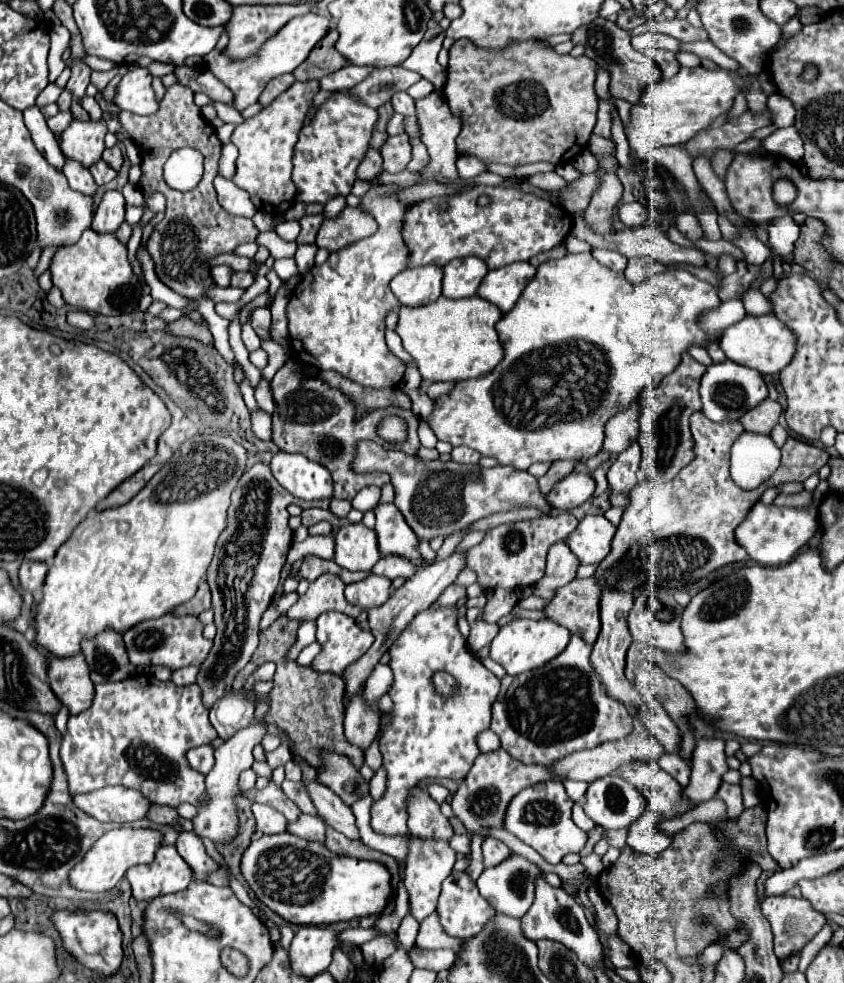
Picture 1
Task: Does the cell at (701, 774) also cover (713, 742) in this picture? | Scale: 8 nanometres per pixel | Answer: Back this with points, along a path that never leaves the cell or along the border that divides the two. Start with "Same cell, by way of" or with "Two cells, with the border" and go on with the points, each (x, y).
Same cell, by way of (703, 756)

